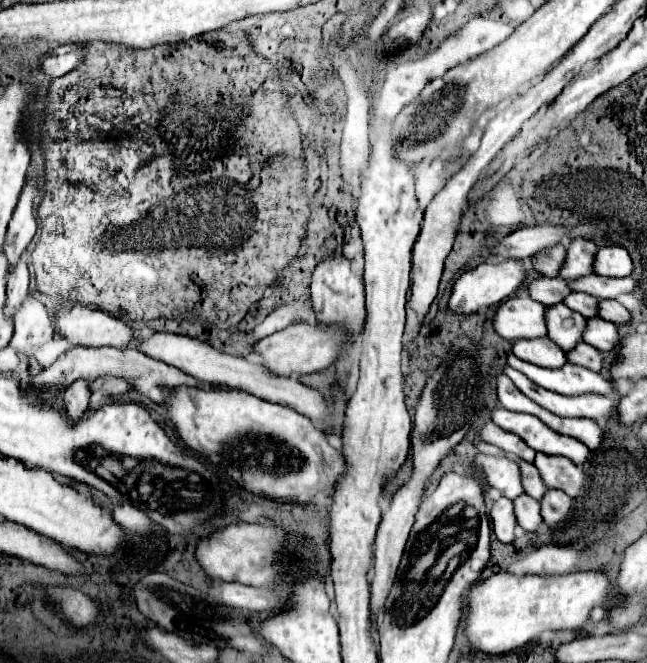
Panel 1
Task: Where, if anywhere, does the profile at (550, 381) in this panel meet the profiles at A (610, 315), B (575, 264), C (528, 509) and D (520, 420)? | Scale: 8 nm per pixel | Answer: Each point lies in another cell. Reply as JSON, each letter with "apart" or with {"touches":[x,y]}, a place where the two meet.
{"A":"apart","B":"apart","C":"apart","D":"apart"}

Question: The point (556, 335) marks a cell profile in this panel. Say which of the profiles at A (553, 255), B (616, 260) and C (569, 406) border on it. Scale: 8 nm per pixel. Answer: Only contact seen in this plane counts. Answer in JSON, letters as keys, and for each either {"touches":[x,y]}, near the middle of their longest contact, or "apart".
{"A":"apart","B":"apart","C":"apart"}

